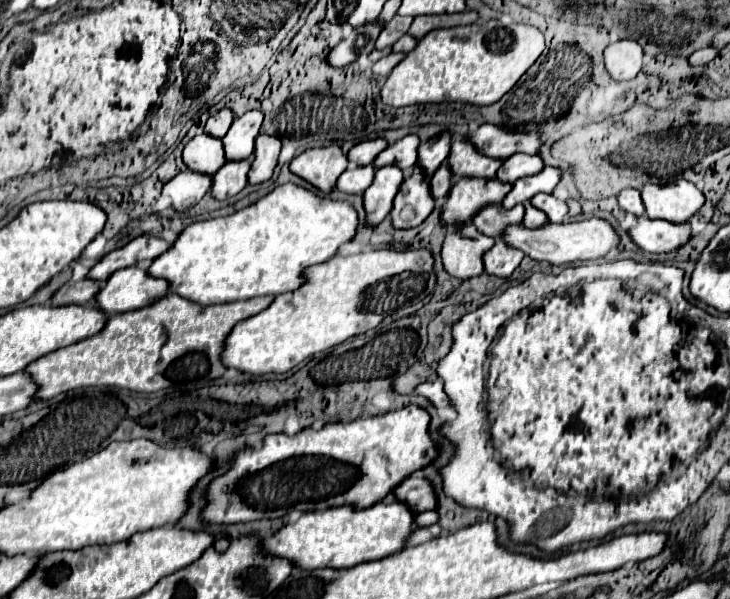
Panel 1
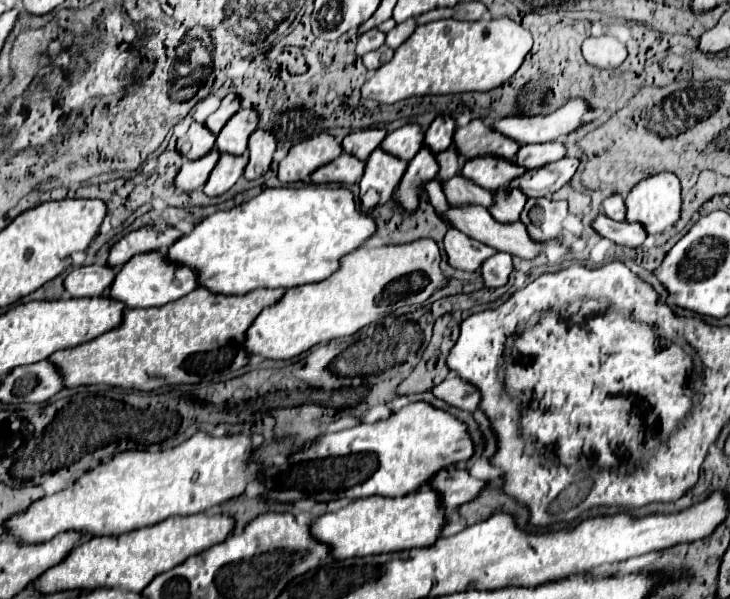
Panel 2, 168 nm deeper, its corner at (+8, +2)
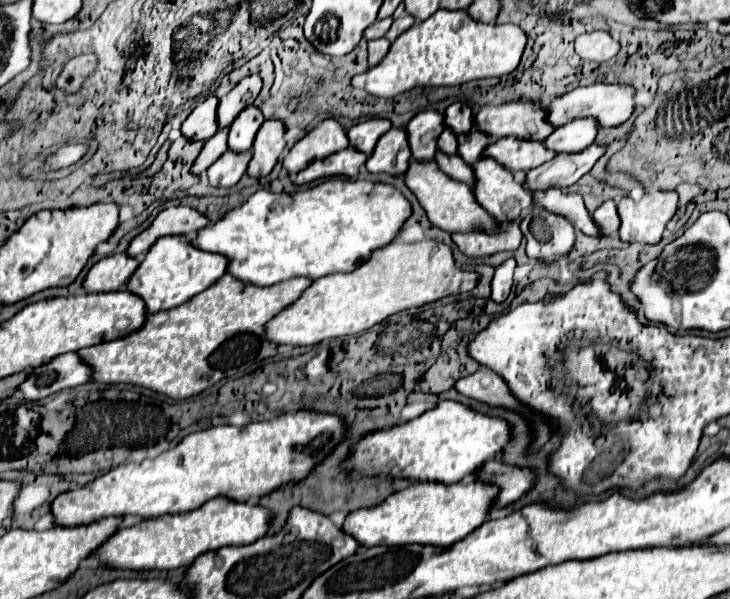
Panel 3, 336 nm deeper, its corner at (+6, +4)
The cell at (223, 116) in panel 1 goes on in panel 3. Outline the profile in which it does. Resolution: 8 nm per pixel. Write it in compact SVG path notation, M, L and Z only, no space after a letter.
M248 76L244 80L240 80L226 96L220 98L220 104L218 104L218 126L220 128L226 128L234 122L234 118L254 102L254 98L258 96L262 88L262 80L260 76Z

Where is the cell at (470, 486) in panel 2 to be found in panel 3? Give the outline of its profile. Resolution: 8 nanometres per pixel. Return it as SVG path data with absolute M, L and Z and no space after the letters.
M488 460L480 470L476 470L476 480L488 482L500 488L494 506L506 506L510 502L516 502L522 494L528 492L528 488L534 482L534 476L530 470L506 466L498 460Z

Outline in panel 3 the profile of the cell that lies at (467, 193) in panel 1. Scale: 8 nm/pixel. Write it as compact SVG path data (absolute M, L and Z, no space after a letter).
M500 138L488 144L482 152L484 156L492 156L498 164L508 168L510 172L528 172L548 160L554 158L556 152L546 150L542 142L526 142L516 138Z

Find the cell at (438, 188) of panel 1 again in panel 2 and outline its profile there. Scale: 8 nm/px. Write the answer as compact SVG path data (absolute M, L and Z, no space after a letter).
M454 146L442 150L438 154L438 164L440 164L440 172L438 172L440 180L446 180L446 178L452 178L454 174L458 174L460 172L460 154L458 154L458 150Z

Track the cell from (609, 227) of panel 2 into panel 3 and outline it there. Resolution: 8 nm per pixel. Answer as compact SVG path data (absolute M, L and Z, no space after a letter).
M550 188L544 194L538 194L538 202L554 212L560 214L572 222L576 222L576 226L586 234L586 236L600 236L600 230L596 230L596 222L592 220L592 216L586 212L584 202L578 194L564 194L562 190Z

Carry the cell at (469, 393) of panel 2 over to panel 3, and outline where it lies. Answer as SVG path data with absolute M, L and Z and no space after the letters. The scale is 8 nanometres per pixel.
M480 368L478 372L470 374L470 376L464 376L460 378L454 388L472 398L472 400L478 400L478 402L484 402L492 408L508 408L508 410L514 410L514 408L520 408L520 404L512 398L510 390L506 388L504 380L494 374L492 370L488 368Z

